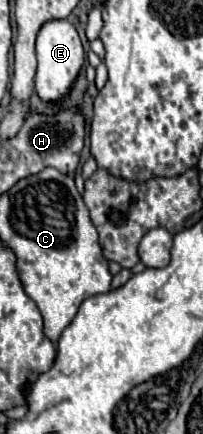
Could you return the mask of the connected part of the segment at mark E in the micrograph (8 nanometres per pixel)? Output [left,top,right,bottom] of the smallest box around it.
[36,19,84,101]

